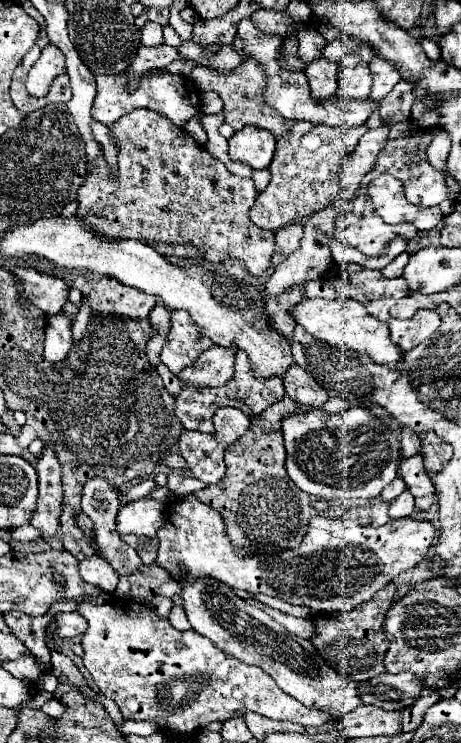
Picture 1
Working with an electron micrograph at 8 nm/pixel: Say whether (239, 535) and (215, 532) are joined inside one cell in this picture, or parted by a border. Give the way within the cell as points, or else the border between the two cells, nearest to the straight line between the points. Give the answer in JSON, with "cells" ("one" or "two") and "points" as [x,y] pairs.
{"cells":"two","points":[[218,513],[222,516],[223,522],[225,523],[225,532],[227,532],[228,539],[231,540],[233,548],[236,551],[240,551],[244,554]]}

